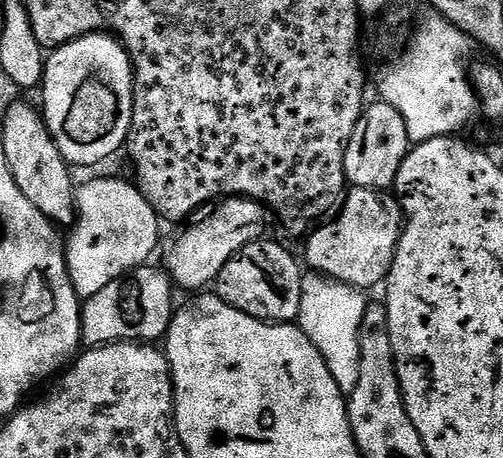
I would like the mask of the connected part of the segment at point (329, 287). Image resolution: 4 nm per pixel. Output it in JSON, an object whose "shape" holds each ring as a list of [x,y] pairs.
{"shape":[[[307,277],[303,281],[301,297],[301,326],[305,334],[317,345],[329,365],[329,373],[344,393],[357,389],[359,380],[359,330],[361,317],[367,312],[368,296],[362,290],[326,277]]]}

